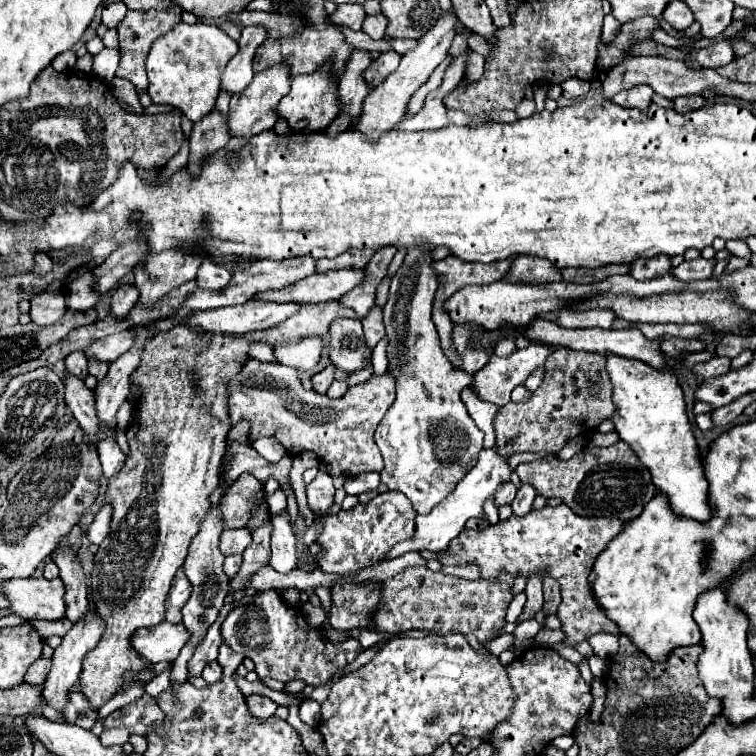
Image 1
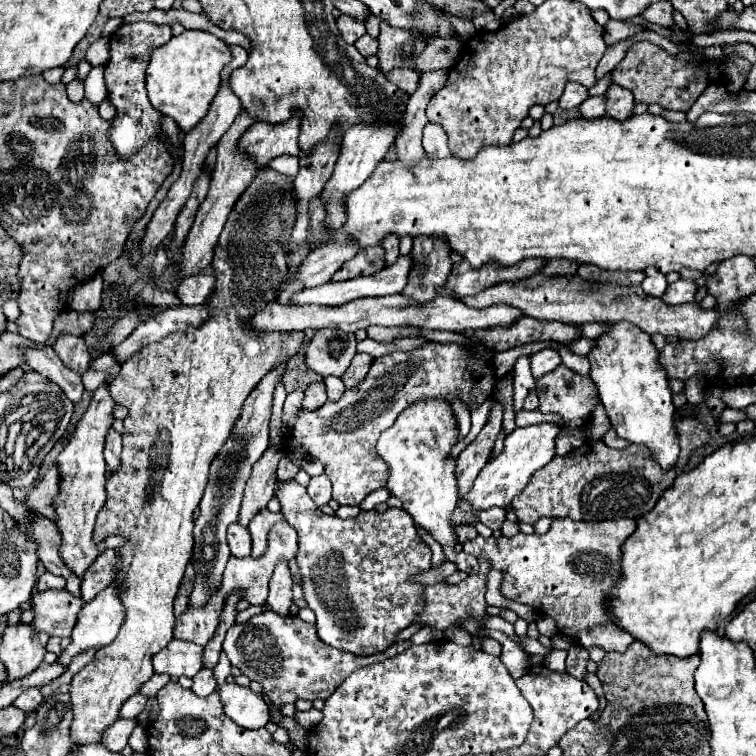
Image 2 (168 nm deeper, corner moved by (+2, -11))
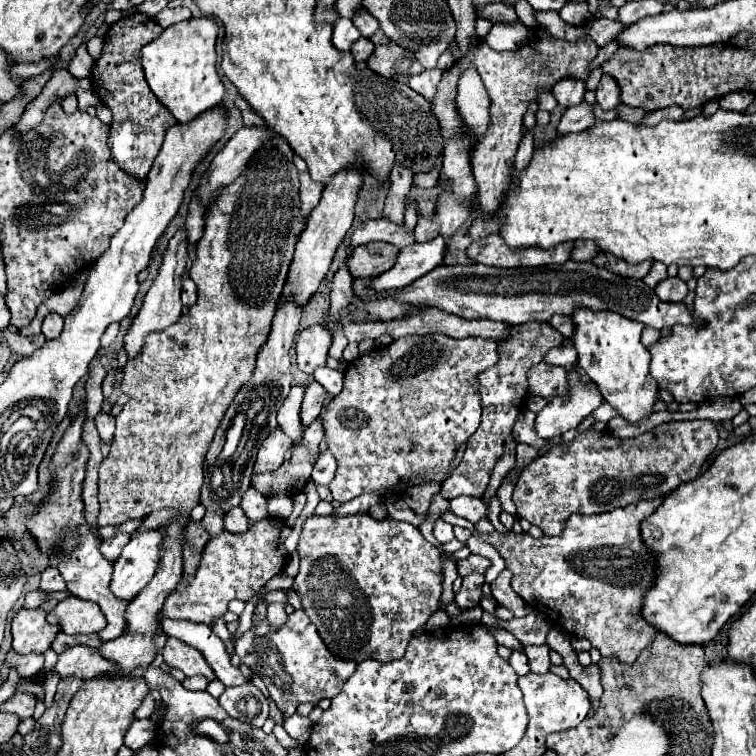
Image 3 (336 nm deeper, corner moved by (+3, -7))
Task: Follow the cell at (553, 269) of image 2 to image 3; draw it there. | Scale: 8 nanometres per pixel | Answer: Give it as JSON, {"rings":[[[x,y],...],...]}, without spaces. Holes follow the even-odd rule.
{"rings":[[[575,242],[575,248],[571,252],[571,260],[575,262],[589,262],[597,256],[595,248],[591,248],[591,244],[583,244],[583,242]]]}

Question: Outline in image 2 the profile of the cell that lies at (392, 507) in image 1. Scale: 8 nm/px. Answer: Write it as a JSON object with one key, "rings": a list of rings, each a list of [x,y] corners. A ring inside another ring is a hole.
{"rings":[[[296,480],[280,482],[276,498],[282,504],[282,514],[286,516],[286,522],[298,532],[296,564],[302,574],[304,600],[308,608],[316,614],[318,638],[328,646],[352,652],[356,656],[372,656],[384,652],[396,642],[398,632],[410,626],[416,618],[416,612],[420,612],[420,588],[426,586],[416,584],[412,576],[428,570],[432,558],[432,550],[416,534],[410,514],[406,510],[388,508],[384,514],[370,510],[346,520],[338,516],[328,516],[316,504],[312,504],[306,488],[300,486]]]}

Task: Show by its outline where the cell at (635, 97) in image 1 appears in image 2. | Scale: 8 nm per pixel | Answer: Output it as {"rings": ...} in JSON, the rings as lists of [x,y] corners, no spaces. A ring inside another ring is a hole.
{"rings":[[[610,84],[604,96],[606,96],[606,116],[612,116],[616,120],[626,120],[632,116],[632,108],[634,108],[632,92],[616,84]]]}

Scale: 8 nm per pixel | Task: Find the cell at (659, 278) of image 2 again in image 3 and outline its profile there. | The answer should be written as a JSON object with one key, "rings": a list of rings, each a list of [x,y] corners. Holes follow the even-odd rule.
{"rings":[[[653,264],[653,268],[651,268],[651,272],[643,278],[643,282],[649,286],[649,288],[655,288],[661,280],[665,280],[667,278],[667,266],[663,266],[663,264]]]}

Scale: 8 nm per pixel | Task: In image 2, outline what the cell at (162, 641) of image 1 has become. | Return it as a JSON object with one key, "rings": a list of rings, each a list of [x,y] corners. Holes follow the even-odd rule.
{"rings":[[[172,640],[164,650],[152,656],[154,670],[170,676],[188,676],[194,678],[202,668],[202,646],[184,640]]]}

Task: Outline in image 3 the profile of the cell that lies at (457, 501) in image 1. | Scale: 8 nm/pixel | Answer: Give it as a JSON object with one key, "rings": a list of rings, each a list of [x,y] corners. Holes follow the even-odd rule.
{"rings":[[[569,372],[569,400],[551,400],[535,420],[535,432],[539,438],[561,436],[569,428],[577,428],[585,416],[589,416],[599,404],[603,404],[603,396],[595,388],[595,384],[581,384],[579,376]]]}

